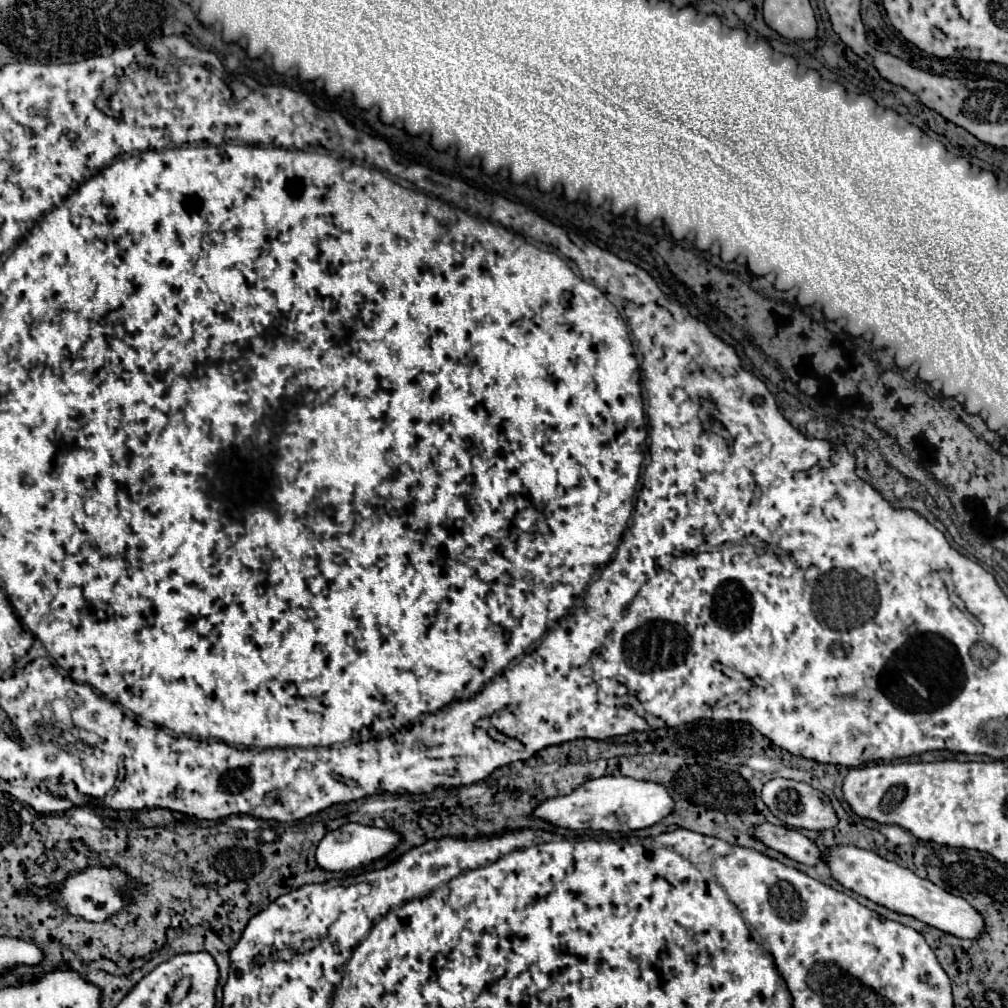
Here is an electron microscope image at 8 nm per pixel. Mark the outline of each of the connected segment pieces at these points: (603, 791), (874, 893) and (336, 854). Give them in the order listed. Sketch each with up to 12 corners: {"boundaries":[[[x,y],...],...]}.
{"boundaries":[[[598,777],[546,799],[536,817],[630,831],[674,811],[656,781]],[[826,849],[836,881],[960,939],[986,931],[966,899],[874,851]],[[346,823],[324,835],[318,867],[350,871],[400,841],[390,829]]]}

